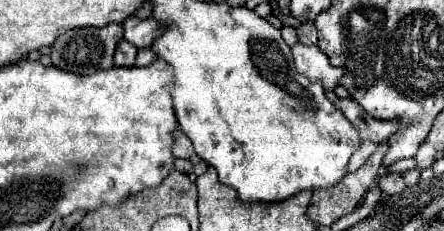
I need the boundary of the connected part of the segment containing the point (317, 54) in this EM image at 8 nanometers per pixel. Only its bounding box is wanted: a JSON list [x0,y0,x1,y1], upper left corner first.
[292,44,342,90]

